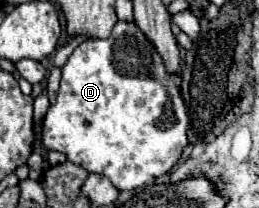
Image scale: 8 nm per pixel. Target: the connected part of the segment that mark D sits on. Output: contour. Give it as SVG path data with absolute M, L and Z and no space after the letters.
M117 20L117 24L113 26L109 38L89 38L87 42L79 44L73 54L69 56L69 60L65 62L65 66L61 68L61 88L57 94L57 102L49 108L45 120L43 120L43 146L47 150L57 150L67 154L67 158L79 166L83 166L87 172L97 172L103 174L107 178L111 178L111 182L119 188L119 190L137 190L137 188L145 188L155 184L155 180L163 174L167 174L181 158L185 146L187 146L187 130L189 130L191 118L189 118L189 110L185 106L185 100L181 96L181 76L173 74L167 70L163 58L159 56L159 52L155 50L155 46L149 42L149 38L141 32L141 28L135 22L127 22L127 20Z

